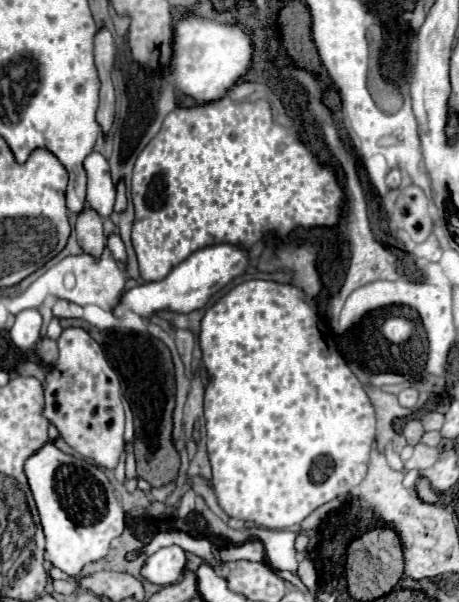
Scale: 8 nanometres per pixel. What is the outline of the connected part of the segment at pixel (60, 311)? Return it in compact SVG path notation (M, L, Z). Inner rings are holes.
M56 300L56 304L54 304L54 316L58 320L60 318L82 318L82 308L80 306L74 306L72 302Z

